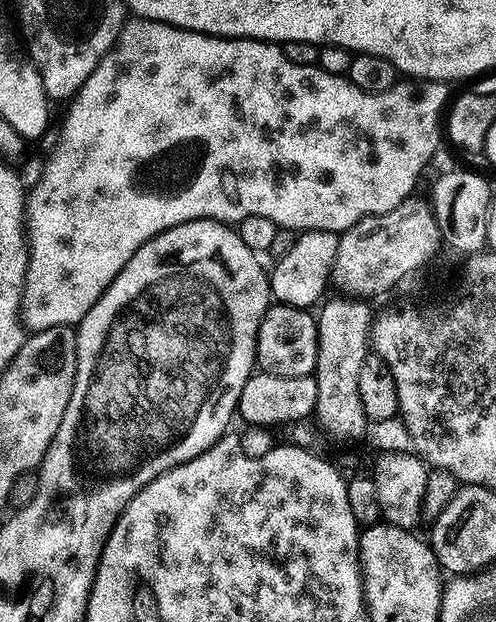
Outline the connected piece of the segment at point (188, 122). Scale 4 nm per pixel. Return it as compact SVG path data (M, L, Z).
M136 17L135 19L125 20L120 37L116 44L112 46L109 53L100 60L98 67L94 67L94 71L86 79L86 83L76 96L71 98L68 109L68 114L64 117L64 126L60 129L60 142L56 145L56 150L48 157L48 162L44 165L44 170L40 173L40 178L36 181L36 186L29 188L26 193L26 244L28 246L28 270L26 271L26 279L24 280L24 296L20 298L20 308L26 314L22 324L25 330L39 331L49 329L50 327L58 327L59 325L79 326L80 321L88 314L90 307L94 307L94 303L98 303L98 299L110 287L110 283L115 277L120 274L122 267L126 267L126 263L134 255L134 251L138 251L138 247L146 244L151 237L156 237L160 233L164 233L170 227L175 225L184 225L187 221L223 221L225 223L238 223L242 219L246 219L246 215L266 215L266 219L270 219L281 230L296 229L295 231L307 231L309 229L321 229L322 231L330 231L337 235L344 232L354 223L358 223L362 218L370 215L378 215L390 211L394 207L398 207L398 203L402 203L410 196L413 196L416 185L416 180L420 177L420 172L423 169L429 168L429 161L434 155L436 149L442 145L442 114L445 112L446 106L449 104L450 96L448 97L449 86L442 81L422 81L419 79L400 79L396 84L390 87L390 91L385 93L367 93L358 87L354 87L347 76L332 75L320 68L319 64L315 65L299 65L298 63L290 63L286 59L283 48L279 44L270 41L253 41L251 37L212 37L208 33L195 33L189 29L179 29L173 25L167 25L165 21L151 21L145 17Z

